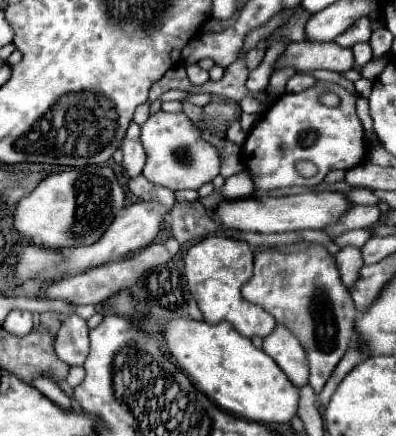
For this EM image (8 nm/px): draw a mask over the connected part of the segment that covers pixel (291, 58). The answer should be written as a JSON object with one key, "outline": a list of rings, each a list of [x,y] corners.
{"outline":[[[293,42],[287,44],[287,48],[275,62],[275,70],[293,68],[295,72],[307,72],[307,70],[345,72],[353,66],[355,66],[353,52],[335,42],[325,42],[325,44]]]}

